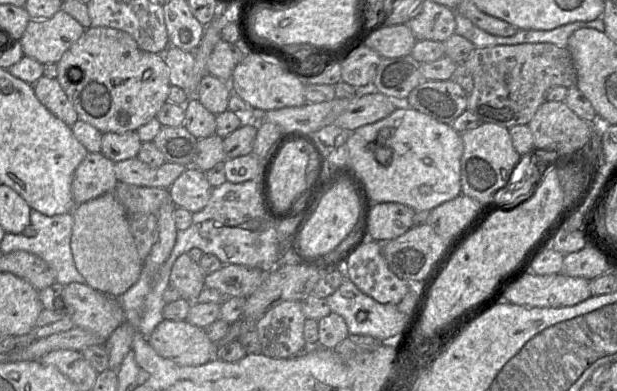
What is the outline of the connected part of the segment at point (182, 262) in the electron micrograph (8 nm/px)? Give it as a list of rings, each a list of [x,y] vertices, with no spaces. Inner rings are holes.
[[[184,253],[176,259],[172,266],[170,285],[177,288],[182,298],[195,302],[205,288],[205,274],[199,263]]]

